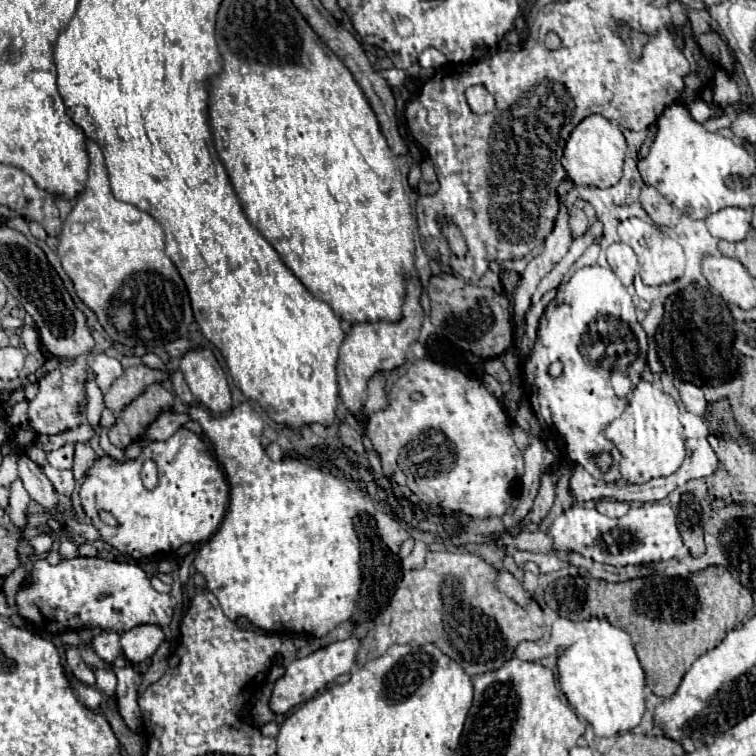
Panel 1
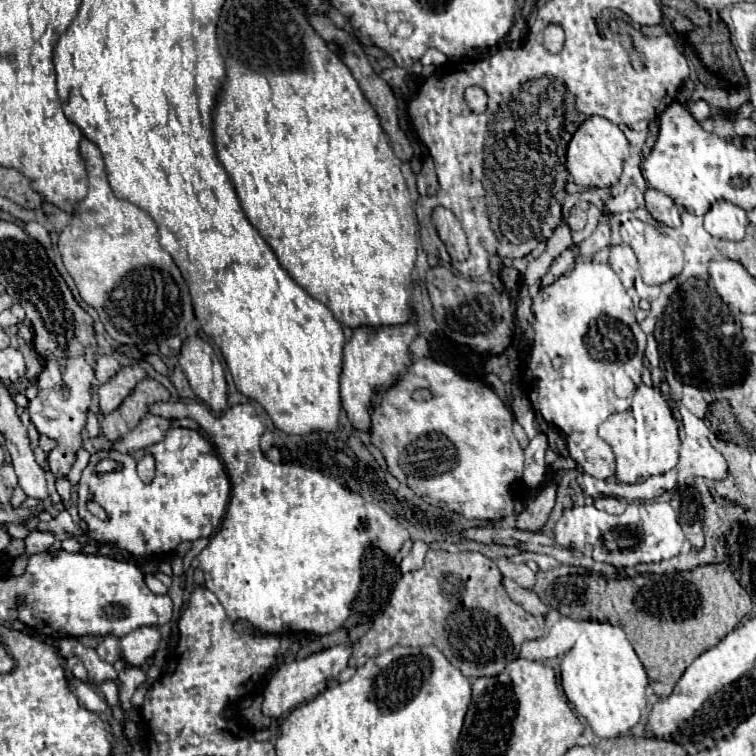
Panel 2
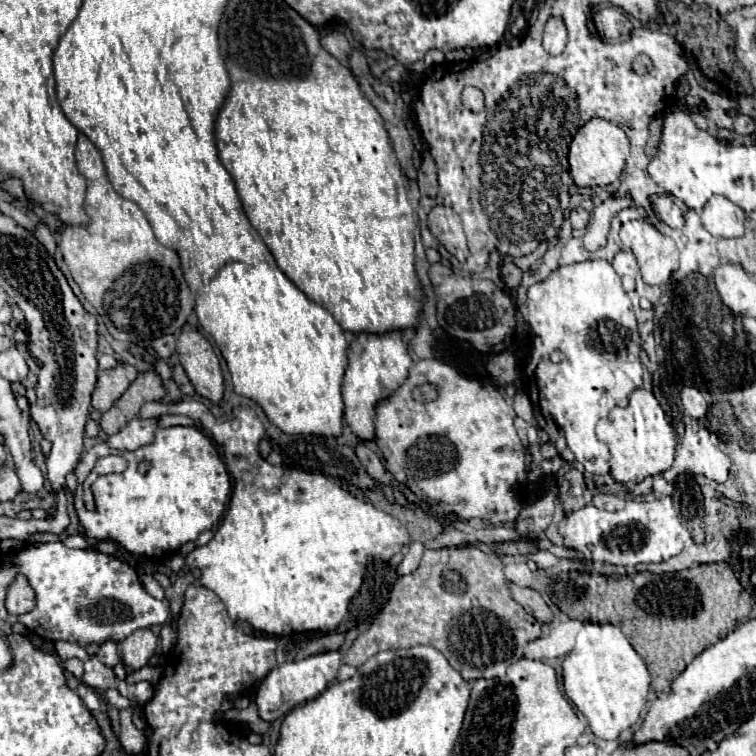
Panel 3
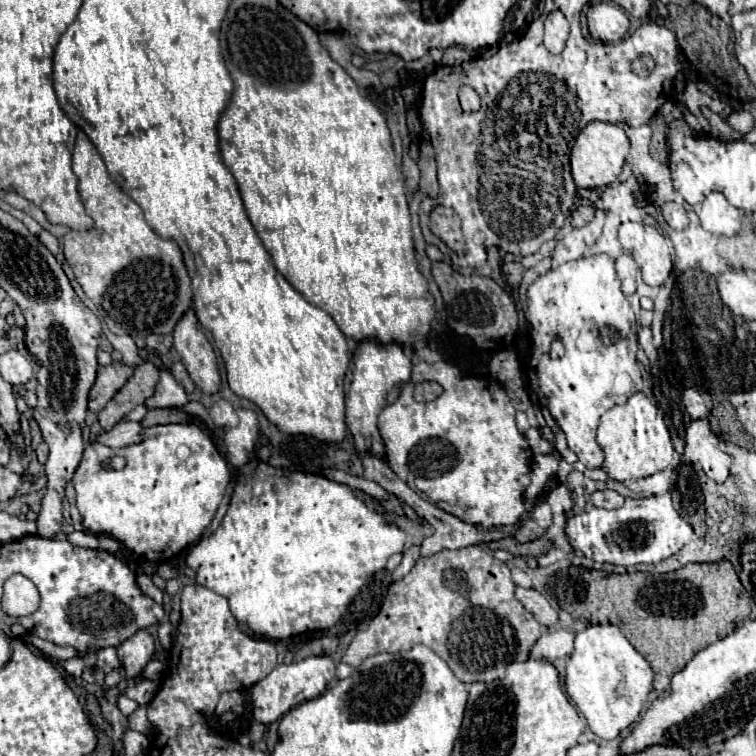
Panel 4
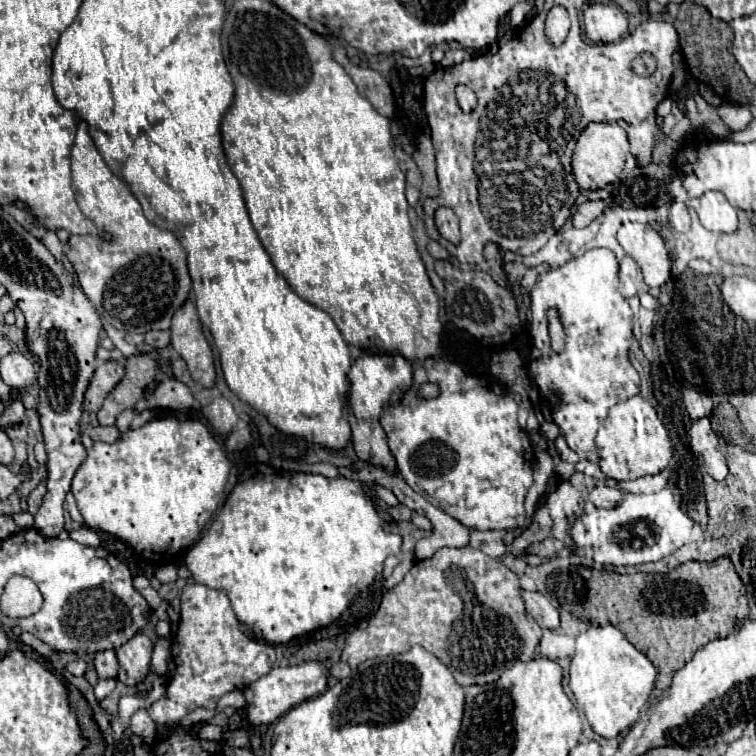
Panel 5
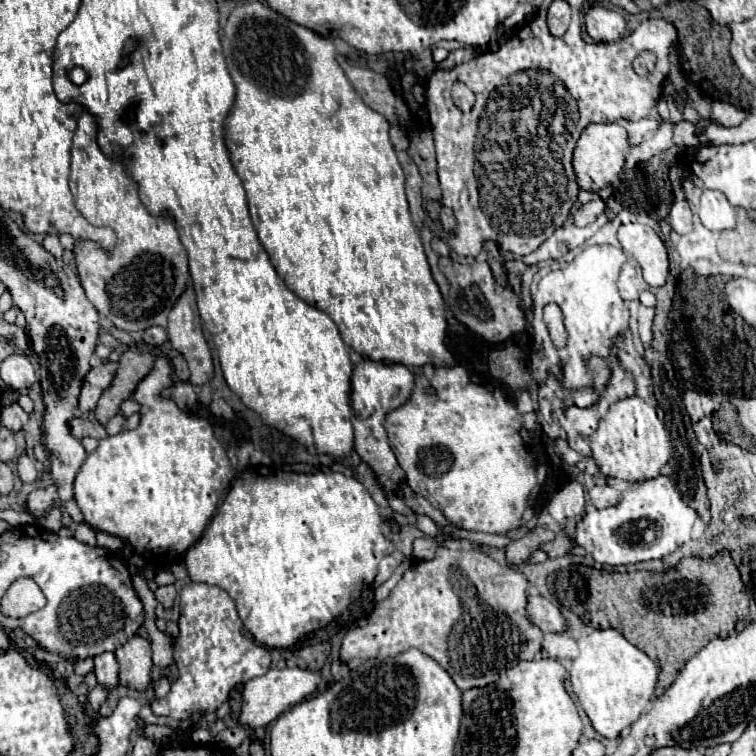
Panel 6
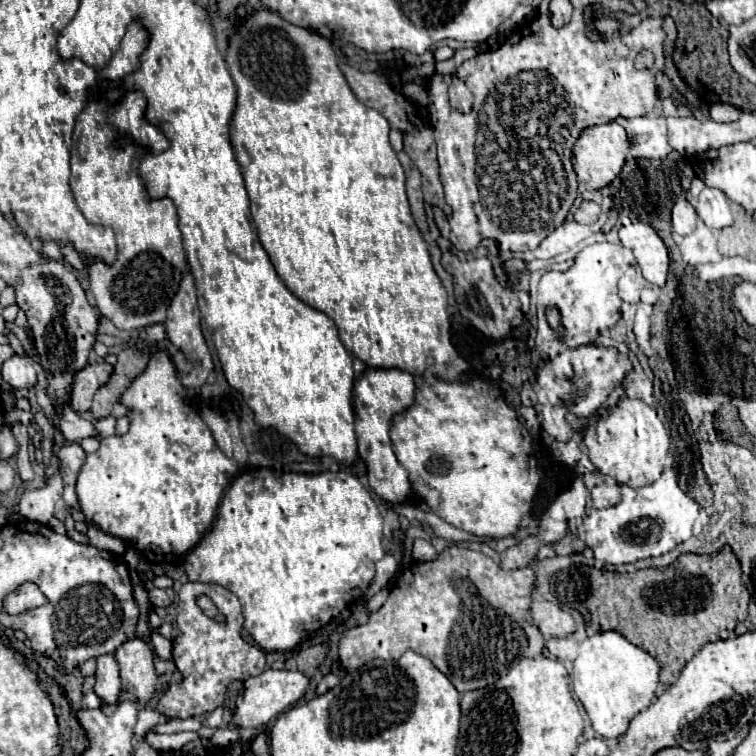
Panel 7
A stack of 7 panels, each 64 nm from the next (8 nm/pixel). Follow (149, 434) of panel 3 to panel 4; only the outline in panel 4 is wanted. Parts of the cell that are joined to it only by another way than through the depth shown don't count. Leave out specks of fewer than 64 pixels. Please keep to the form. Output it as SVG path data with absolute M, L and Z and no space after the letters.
M120 422L110 432L98 436L98 440L110 448L126 448L144 440L144 426L140 422Z

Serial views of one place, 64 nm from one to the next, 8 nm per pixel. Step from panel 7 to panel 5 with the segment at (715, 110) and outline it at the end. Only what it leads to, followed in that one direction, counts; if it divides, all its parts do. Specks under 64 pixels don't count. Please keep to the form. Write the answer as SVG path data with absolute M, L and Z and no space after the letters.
M722 104L716 108L720 118L728 124L730 130L744 130L750 122L752 122L752 114L746 106L728 106L728 104Z

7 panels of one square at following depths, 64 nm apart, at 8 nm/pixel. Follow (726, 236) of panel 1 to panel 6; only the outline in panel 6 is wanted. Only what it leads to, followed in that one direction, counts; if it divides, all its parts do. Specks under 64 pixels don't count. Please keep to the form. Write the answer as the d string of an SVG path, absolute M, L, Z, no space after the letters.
M718 190L702 192L698 216L708 230L732 230L736 226L736 210Z

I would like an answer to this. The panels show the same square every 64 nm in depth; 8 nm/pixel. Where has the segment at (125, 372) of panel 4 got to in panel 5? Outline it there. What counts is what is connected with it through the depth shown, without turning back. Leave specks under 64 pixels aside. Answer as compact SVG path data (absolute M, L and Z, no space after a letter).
M108 360L108 362L100 362L90 386L86 390L86 400L84 400L84 410L88 412L98 412L100 404L104 402L104 396L108 396L108 392L112 392L112 388L116 388L116 384L124 378L124 366L122 362L116 360Z

